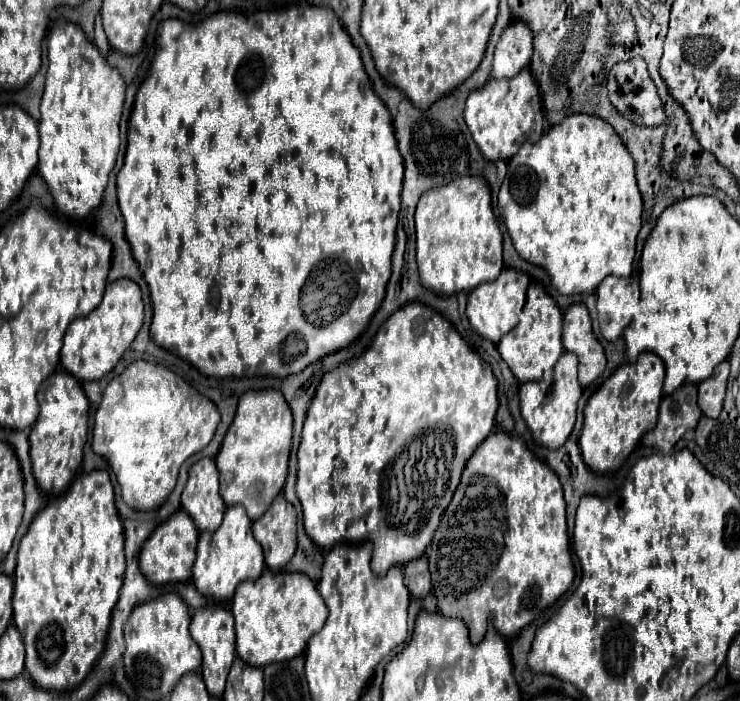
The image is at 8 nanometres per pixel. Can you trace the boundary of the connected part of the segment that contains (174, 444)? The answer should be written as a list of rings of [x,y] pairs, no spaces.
[[[133,361],[121,375],[115,377],[103,391],[103,401],[95,415],[93,429],[93,451],[105,457],[121,485],[123,501],[137,511],[151,511],[165,503],[175,487],[179,467],[187,457],[201,451],[213,437],[219,425],[219,411],[215,403],[199,395],[191,385],[187,385],[179,375],[169,369],[149,363]]]

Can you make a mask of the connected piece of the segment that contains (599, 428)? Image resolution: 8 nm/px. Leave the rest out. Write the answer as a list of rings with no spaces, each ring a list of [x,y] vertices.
[[[639,355],[637,363],[623,363],[587,401],[585,423],[579,437],[581,455],[595,473],[615,473],[635,449],[645,431],[653,429],[663,393],[665,363],[653,355]]]

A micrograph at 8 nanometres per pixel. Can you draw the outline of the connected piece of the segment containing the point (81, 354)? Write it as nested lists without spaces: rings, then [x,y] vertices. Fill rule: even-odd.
[[[117,279],[107,283],[103,301],[85,317],[77,317],[65,331],[61,347],[61,365],[83,381],[95,381],[107,375],[123,353],[133,343],[143,325],[143,299],[141,289],[131,279]]]

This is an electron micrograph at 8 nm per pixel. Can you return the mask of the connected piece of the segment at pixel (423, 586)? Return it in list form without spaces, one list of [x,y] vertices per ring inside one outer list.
[[[425,555],[407,563],[403,567],[403,575],[405,575],[405,585],[411,591],[411,597],[423,599],[425,595],[429,595],[431,591],[431,577],[429,577],[429,569],[427,569],[427,559]]]

